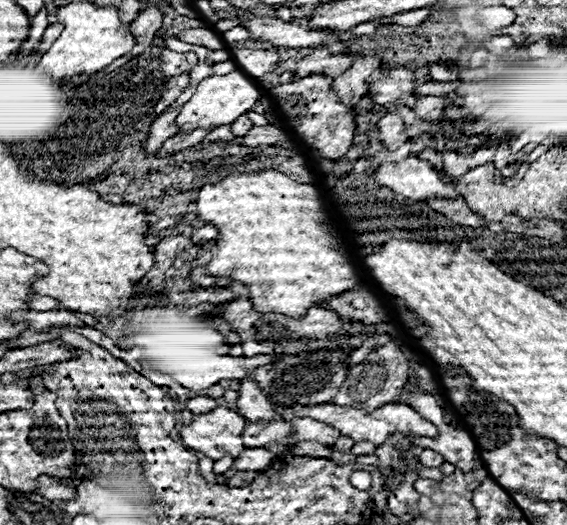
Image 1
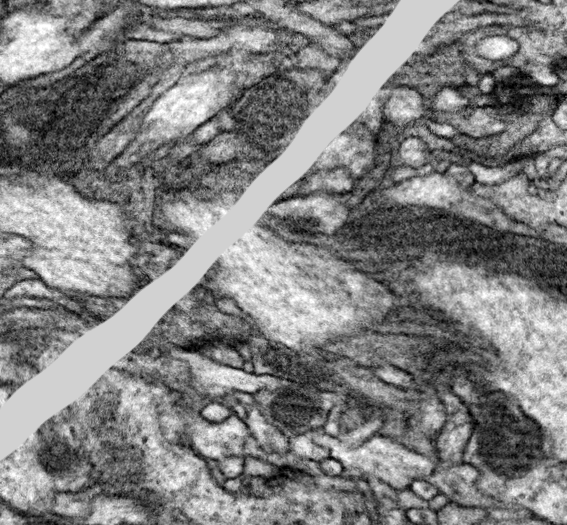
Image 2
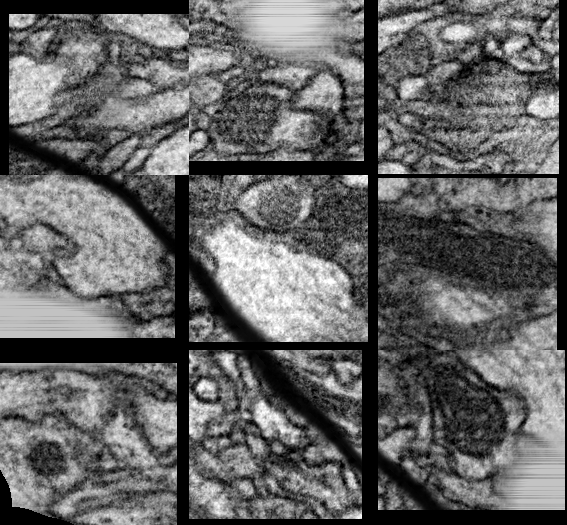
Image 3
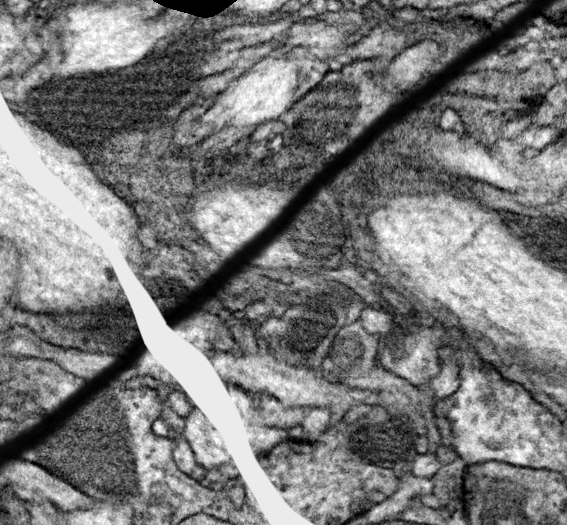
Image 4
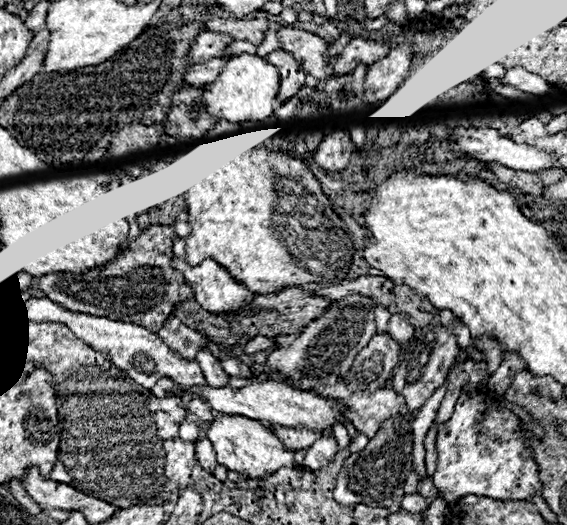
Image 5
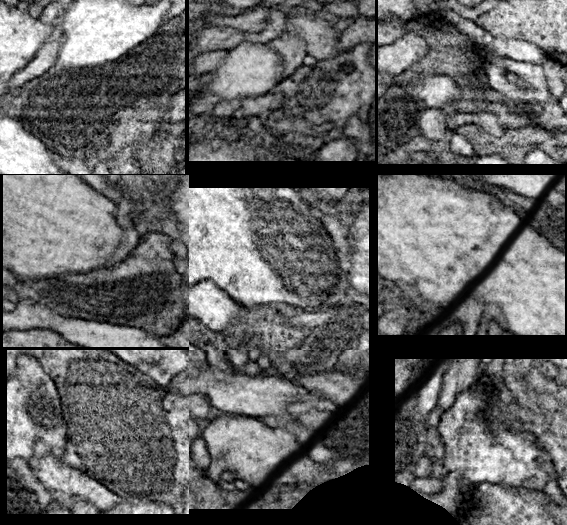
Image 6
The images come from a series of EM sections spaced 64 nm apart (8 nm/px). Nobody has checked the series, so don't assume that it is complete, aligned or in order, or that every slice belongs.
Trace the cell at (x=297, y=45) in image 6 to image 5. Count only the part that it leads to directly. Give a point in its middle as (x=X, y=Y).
(x=294, y=77)

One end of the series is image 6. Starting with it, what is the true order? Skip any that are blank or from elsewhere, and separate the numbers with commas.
6, 5, 4, 1, 2, 3

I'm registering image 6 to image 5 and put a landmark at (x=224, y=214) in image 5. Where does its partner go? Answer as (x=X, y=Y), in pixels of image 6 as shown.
(x=208, y=240)

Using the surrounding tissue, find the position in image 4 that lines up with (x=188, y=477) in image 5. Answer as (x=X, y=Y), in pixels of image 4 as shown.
(x=162, y=476)

